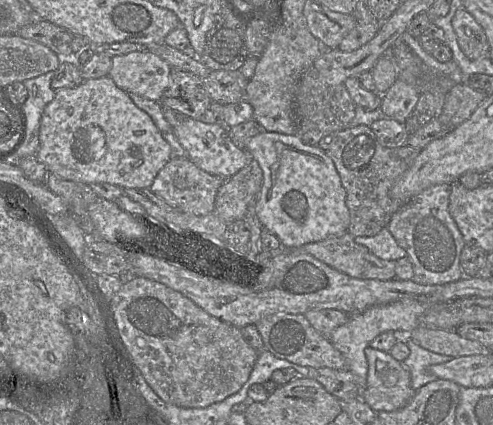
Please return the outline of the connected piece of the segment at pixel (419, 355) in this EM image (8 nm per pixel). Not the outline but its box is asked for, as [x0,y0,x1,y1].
[395,332,452,390]

